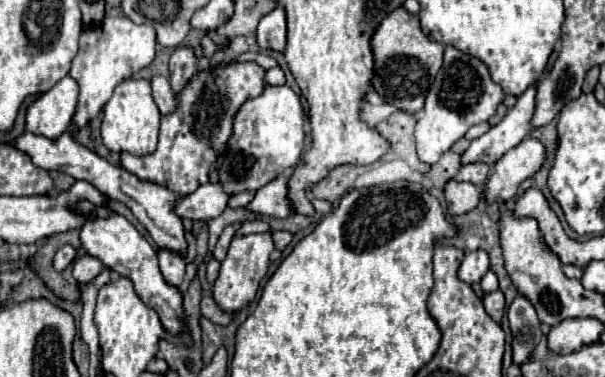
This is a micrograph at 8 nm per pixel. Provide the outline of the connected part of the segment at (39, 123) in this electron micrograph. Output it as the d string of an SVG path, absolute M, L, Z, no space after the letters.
M65 75L53 89L43 93L27 109L27 131L47 139L57 139L63 135L75 115L77 95L77 81L71 75Z

